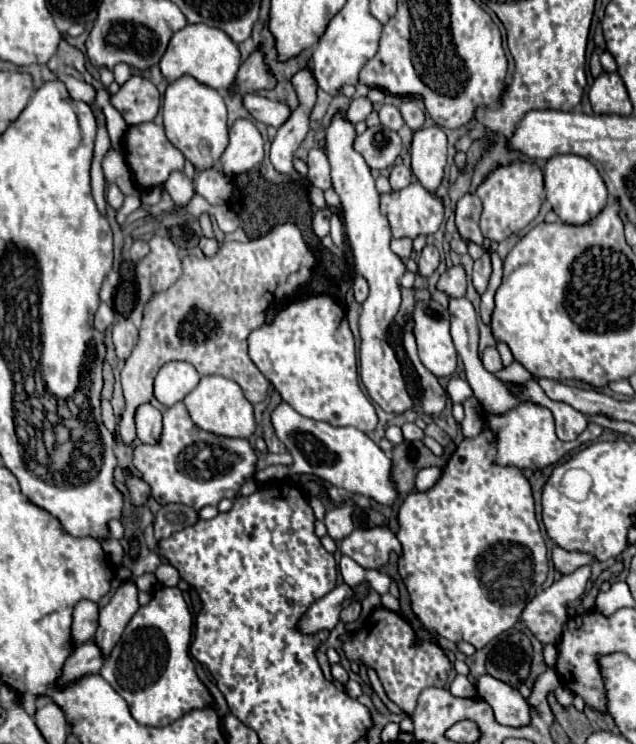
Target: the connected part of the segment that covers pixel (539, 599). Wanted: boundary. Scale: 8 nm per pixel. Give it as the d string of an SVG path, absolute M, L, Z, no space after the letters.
M587 566L587 568L579 568L579 570L575 570L573 574L561 576L561 580L557 580L557 582L555 582L553 586L549 586L547 590L541 590L541 592L525 606L519 622L525 624L539 642L543 642L543 644L557 644L557 642L559 642L559 636L561 636L561 630L563 630L565 622L567 622L567 604L569 604L571 600L577 600L577 598L583 594L589 576L591 576L591 568L589 568L589 566Z

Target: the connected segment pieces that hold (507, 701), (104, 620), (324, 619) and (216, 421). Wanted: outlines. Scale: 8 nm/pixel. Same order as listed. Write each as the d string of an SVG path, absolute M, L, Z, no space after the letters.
M483 674L477 680L477 694L487 700L495 712L495 720L505 726L529 724L529 706L519 690Z
M125 580L109 600L105 608L99 612L99 628L95 632L95 642L101 646L103 654L109 656L111 648L117 644L123 634L127 622L137 612L137 586L135 580Z
M341 584L335 590L331 590L327 596L323 596L323 600L317 600L315 604L311 604L311 608L307 610L307 616L299 620L301 632L333 630L339 622L341 602L347 598L353 598L353 588L347 584Z
M203 376L195 390L191 390L183 404L197 428L223 438L249 438L255 432L253 406L245 400L239 384L223 376Z

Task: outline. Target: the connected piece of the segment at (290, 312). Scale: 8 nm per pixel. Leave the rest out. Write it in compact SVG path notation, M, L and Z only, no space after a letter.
M309 296L287 304L277 312L273 322L259 326L247 338L249 358L259 372L275 386L281 398L291 404L301 416L311 420L323 420L333 426L353 426L361 432L371 432L377 426L377 414L369 398L361 392L357 380L357 356L355 342L347 322L345 310L331 296Z

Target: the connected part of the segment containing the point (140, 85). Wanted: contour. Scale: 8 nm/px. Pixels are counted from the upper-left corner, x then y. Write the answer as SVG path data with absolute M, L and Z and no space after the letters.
M133 74L119 92L111 96L111 104L121 112L127 124L141 124L157 116L161 96L149 78Z

